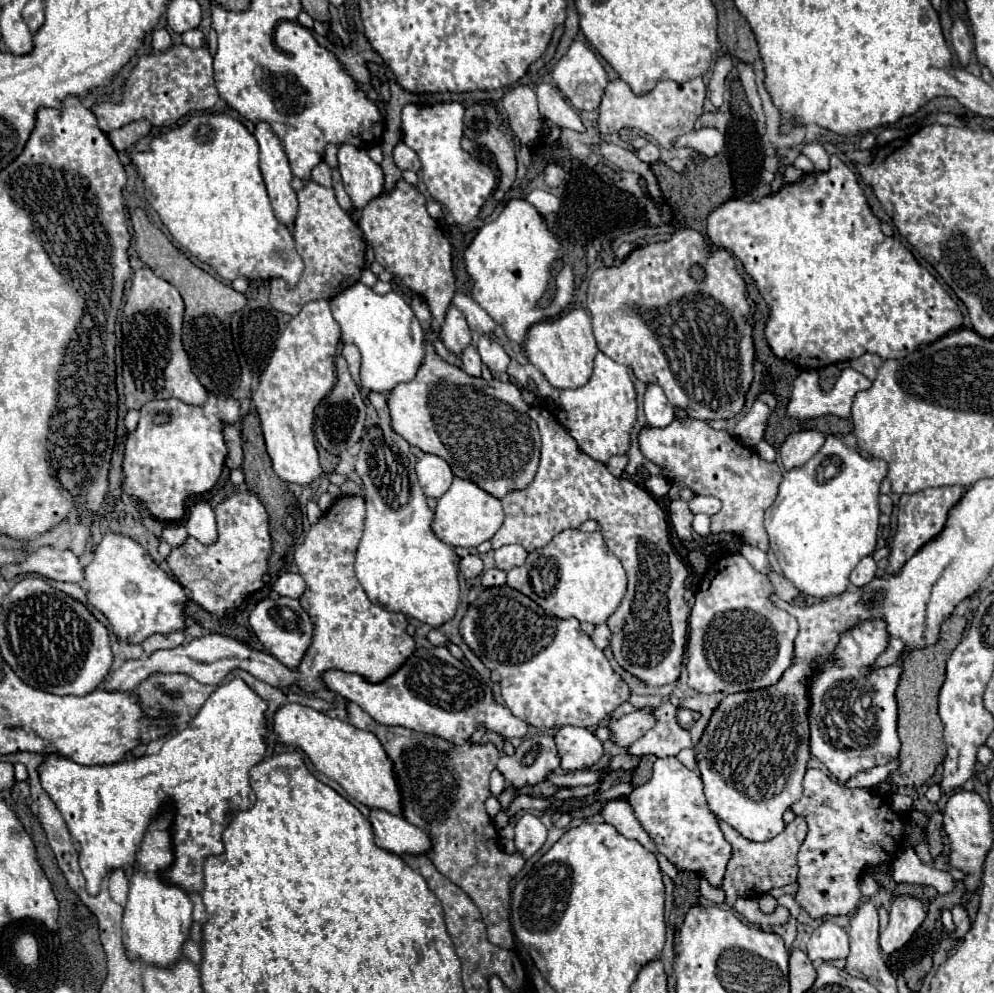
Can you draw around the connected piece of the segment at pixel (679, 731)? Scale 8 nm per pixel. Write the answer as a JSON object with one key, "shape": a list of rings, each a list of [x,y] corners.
{"shape":[[[671,702],[659,704],[653,710],[655,726],[633,746],[629,746],[627,754],[639,758],[647,754],[653,754],[657,758],[667,758],[667,756],[677,756],[683,748],[691,748],[693,746],[691,734],[677,724],[675,712],[677,708]]]}

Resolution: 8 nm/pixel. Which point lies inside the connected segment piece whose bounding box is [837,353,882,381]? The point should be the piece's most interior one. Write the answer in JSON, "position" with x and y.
{"position":[868,364]}

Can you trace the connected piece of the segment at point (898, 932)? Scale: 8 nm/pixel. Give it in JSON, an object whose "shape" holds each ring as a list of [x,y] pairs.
{"shape":[[[897,896],[893,900],[891,912],[889,912],[889,924],[879,936],[879,946],[885,954],[891,954],[905,946],[911,936],[917,932],[917,928],[925,920],[925,908],[923,902],[911,896]]]}

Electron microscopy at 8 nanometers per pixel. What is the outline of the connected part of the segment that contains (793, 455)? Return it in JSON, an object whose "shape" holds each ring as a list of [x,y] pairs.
{"shape":[[[801,430],[797,434],[789,434],[783,446],[779,448],[783,466],[787,470],[803,466],[811,456],[815,456],[815,452],[823,446],[823,442],[825,442],[825,434],[817,430]]]}

